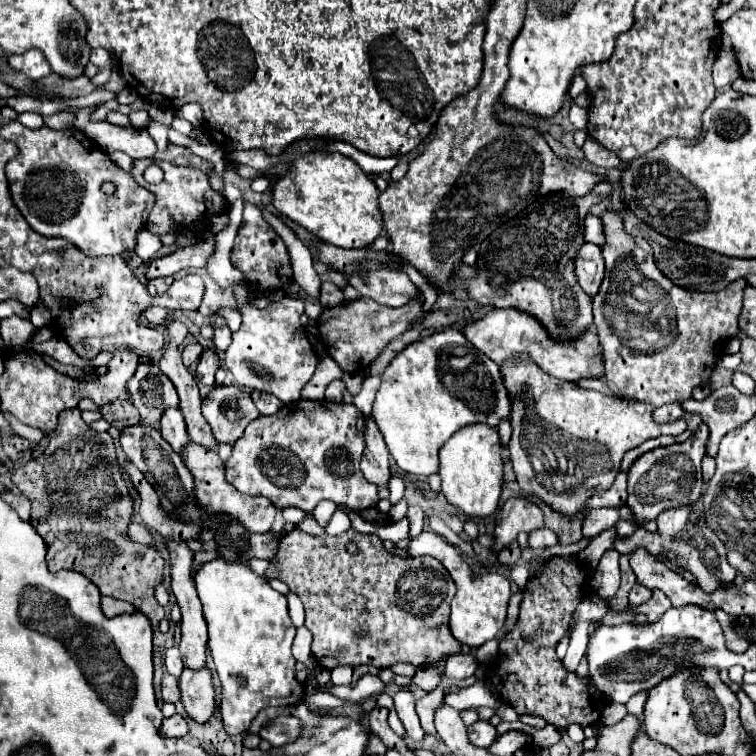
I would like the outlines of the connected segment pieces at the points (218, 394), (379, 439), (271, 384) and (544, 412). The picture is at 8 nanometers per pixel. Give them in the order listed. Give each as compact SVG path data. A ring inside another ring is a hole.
M215 386L203 400L203 416L209 422L215 440L233 446L259 412L247 390L239 386Z
M367 418L367 424L365 424L365 442L367 442L367 448L361 460L361 472L371 484L387 488L389 478L391 478L389 450L385 446L385 440L377 424L371 418Z
M291 282L287 294L281 300L271 302L263 310L257 310L247 304L247 290L241 290L241 286L237 284L233 284L233 288L237 292L237 302L243 308L243 322L239 332L233 332L233 340L225 350L225 368L243 388L247 386L251 390L265 390L277 396L281 402L297 402L301 398L299 392L311 380L319 362L307 338L307 332L299 322L299 316L303 314L303 302L295 298L299 286Z
M527 354L499 364L499 372L503 374L503 386L511 392L513 434L509 452L517 482L521 490L535 494L555 512L569 518L583 510L593 494L609 488L627 450L645 440L663 434L679 436L687 430L685 418L671 424L657 424L653 420L653 406L647 402L615 398L551 378Z

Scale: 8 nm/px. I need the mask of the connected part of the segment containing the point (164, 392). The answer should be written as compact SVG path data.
M139 364L139 370L127 388L131 394L131 404L139 410L143 424L157 426L165 408L179 406L175 386L157 364Z

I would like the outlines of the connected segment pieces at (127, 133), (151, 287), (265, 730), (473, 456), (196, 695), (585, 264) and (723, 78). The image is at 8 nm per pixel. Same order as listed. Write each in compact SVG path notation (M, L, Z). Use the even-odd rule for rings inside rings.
M91 122L87 124L85 134L107 154L125 152L135 160L143 160L143 158L153 158L157 150L153 138L147 132L115 126L109 122Z
M167 276L167 278L157 278L157 280L149 280L147 284L147 290L151 296L161 296L173 282L173 276Z
M285 716L285 724L273 722L259 730L259 736L263 740L269 740L271 746L283 746L287 742L293 742L299 734L301 734L301 722L293 716Z
M475 424L457 430L439 450L439 476L443 480L445 498L461 508L469 516L489 516L497 510L501 484L503 484L503 462L501 462L501 440L497 430L491 426Z
M205 664L203 670L191 670L185 666L179 686L185 712L195 722L207 722L215 710L215 682L209 666Z
M583 244L579 250L579 258L575 260L575 272L581 288L589 296L597 294L599 284L603 282L603 268L605 262L601 256L601 248L595 244Z
M719 52L715 64L713 64L713 82L715 88L729 88L739 78L737 58L733 52Z

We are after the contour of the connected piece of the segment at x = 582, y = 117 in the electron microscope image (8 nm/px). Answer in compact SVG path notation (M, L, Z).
M571 104L571 108L569 108L569 120L571 120L571 124L575 128L585 130L585 126L587 126L587 108Z

